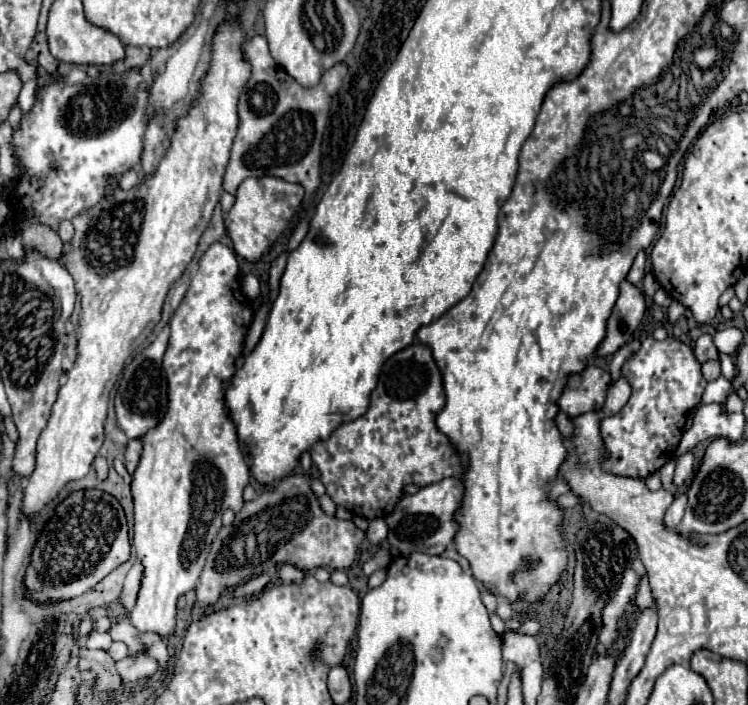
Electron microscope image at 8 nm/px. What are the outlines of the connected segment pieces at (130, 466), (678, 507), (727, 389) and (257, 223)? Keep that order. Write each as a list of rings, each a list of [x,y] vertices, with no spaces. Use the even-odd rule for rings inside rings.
[[[131,439],[125,447],[125,467],[129,473],[135,471],[139,463],[139,453],[141,453],[141,439]]]
[[[683,491],[683,493],[677,493],[677,497],[675,497],[673,505],[669,507],[667,517],[665,517],[667,527],[677,527],[677,525],[679,525],[681,517],[683,517],[683,511],[685,511],[685,505],[687,505],[687,497],[685,497],[685,495],[687,495],[685,491]]]
[[[719,377],[719,379],[715,379],[715,381],[711,381],[711,383],[707,385],[701,403],[703,403],[703,405],[713,403],[713,401],[719,401],[719,403],[721,403],[721,401],[725,401],[725,399],[729,397],[729,393],[731,393],[731,382],[727,381],[725,377]]]
[[[261,177],[247,179],[237,189],[237,201],[227,217],[227,233],[233,241],[237,255],[255,263],[263,255],[269,253],[271,245],[279,239],[279,235],[289,227],[289,221],[299,211],[305,191],[301,185],[279,181],[277,177]]]

